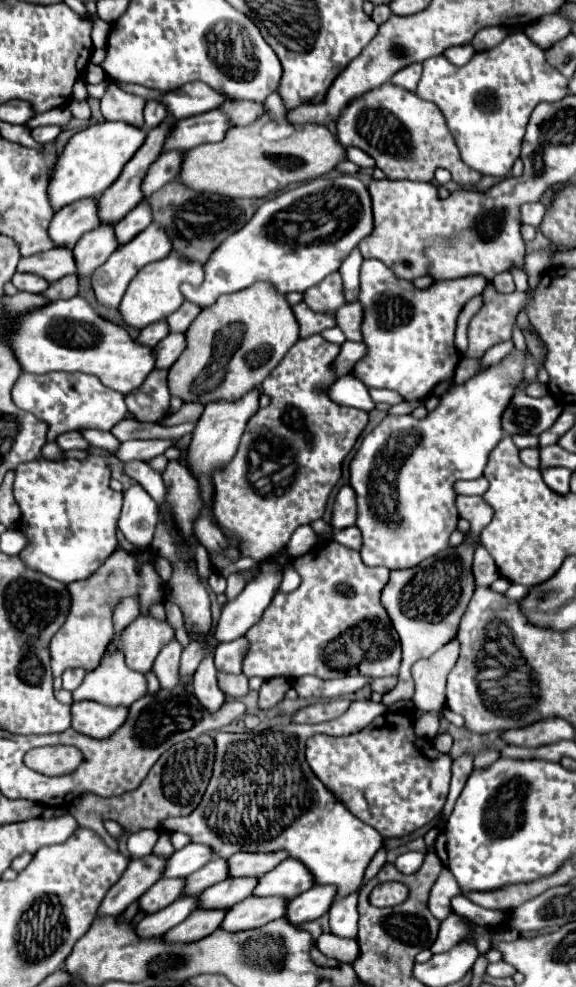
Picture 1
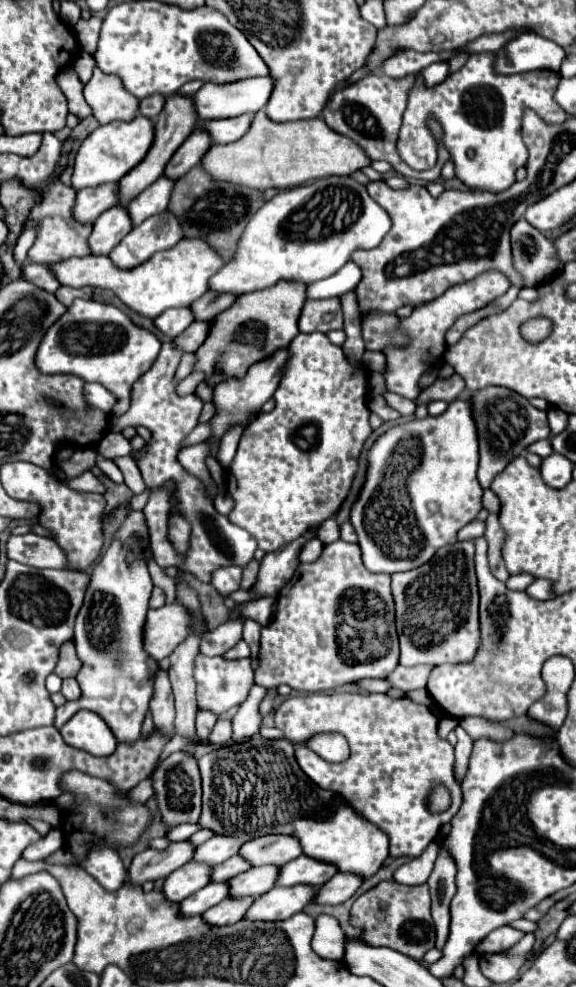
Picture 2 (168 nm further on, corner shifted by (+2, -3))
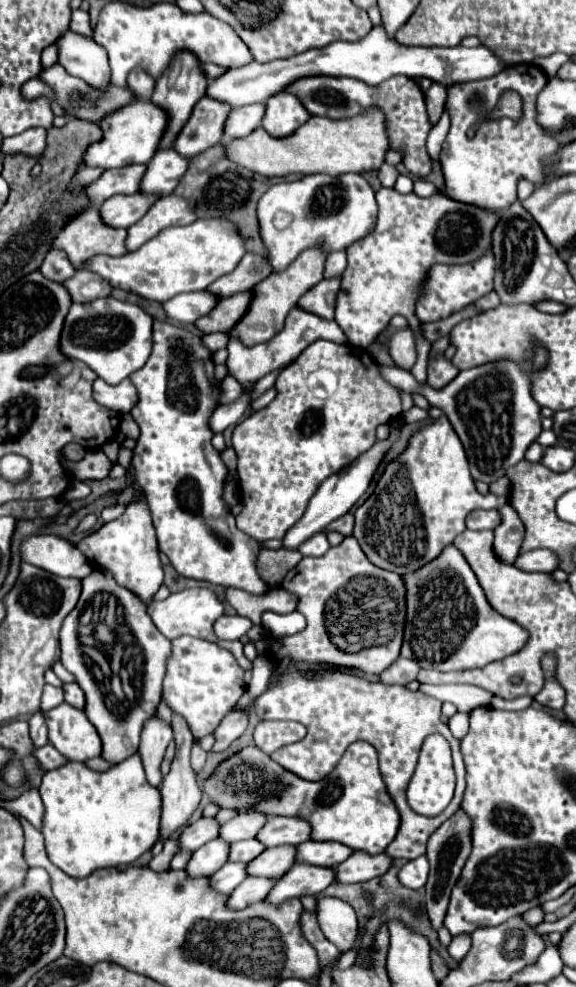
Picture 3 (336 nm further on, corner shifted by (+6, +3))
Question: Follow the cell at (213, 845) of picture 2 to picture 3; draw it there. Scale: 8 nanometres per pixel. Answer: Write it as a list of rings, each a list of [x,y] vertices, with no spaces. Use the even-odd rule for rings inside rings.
[[[239,813],[229,823],[221,825],[219,839],[227,841],[229,845],[235,843],[235,841],[251,839],[251,837],[257,835],[257,831],[263,827],[265,821],[267,821],[267,817],[261,815],[261,813]]]

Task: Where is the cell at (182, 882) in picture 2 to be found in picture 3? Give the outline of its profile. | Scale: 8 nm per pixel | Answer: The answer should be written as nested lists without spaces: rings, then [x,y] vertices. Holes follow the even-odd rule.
[[[213,839],[209,841],[207,845],[199,847],[187,867],[185,867],[185,873],[189,877],[211,877],[219,867],[225,865],[227,861],[227,851],[229,851],[229,845],[221,839]]]

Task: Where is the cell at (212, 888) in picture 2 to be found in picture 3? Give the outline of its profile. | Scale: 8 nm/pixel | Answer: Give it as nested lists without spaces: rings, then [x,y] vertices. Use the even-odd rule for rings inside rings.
[[[225,863],[217,873],[211,875],[211,887],[217,893],[229,895],[245,877],[245,863]]]

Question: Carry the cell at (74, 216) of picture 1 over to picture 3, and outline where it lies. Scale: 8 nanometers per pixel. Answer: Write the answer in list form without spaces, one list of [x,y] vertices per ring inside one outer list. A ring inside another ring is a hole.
[[[129,165],[125,169],[109,169],[97,181],[85,187],[85,195],[91,207],[101,207],[101,203],[113,195],[131,195],[139,191],[139,181],[147,165]]]

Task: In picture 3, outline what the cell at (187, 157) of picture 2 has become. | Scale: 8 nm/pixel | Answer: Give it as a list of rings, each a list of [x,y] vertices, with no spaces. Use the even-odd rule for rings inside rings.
[[[203,97],[181,133],[177,135],[173,149],[187,159],[193,159],[195,155],[207,151],[209,147],[217,145],[223,137],[223,123],[227,119],[227,113],[231,107],[227,103]]]

